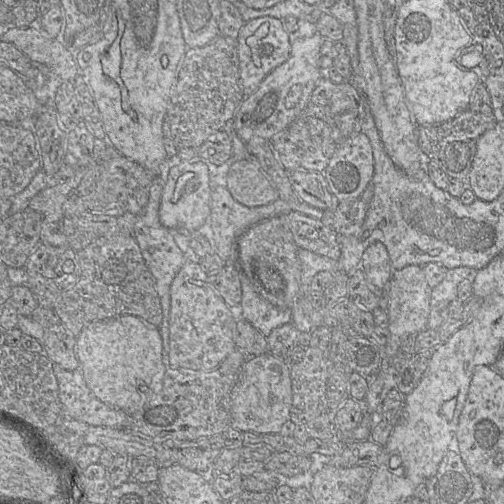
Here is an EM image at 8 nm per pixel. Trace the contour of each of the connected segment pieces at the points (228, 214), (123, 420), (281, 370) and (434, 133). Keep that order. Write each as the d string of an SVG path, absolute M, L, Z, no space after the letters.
M210 180L211 187L211 214L210 223L214 231L215 238L215 250L218 255L227 264L234 264L239 272L241 270L241 265L239 261L239 250L238 250L238 240L239 238L254 225L278 217L281 215L288 214L292 211L298 211L315 219L321 220L325 225L333 229L334 222L334 211L322 211L320 209L314 208L304 201L300 201L297 204L288 204L286 201L277 198L270 204L262 207L247 207L240 202L238 202L230 193L227 186L219 185L212 180Z
M54 364L60 401L67 415L93 426L120 429L131 424L131 414L109 407L89 389L80 369L69 371Z
M267 352L248 356L231 391L231 425L242 432L276 434L291 419L292 382L289 363Z
M481 81L473 90L469 105L463 112L442 123L419 126L419 145L430 162L436 163L450 178L468 181L478 141L497 123L489 91Z

